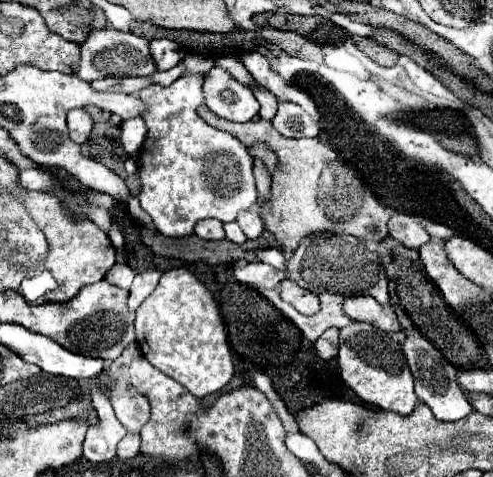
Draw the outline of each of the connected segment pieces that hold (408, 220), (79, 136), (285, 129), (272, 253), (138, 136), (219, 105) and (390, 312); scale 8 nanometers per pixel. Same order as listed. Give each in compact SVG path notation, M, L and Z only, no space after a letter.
M395 213L389 219L389 235L393 239L397 239L399 243L403 243L409 249L421 249L421 245L425 245L425 241L429 241L427 231L419 225L415 215L407 215L407 213Z
M79 107L67 113L67 125L69 125L69 137L75 143L85 143L93 129L93 119L83 107Z
M279 103L279 111L271 123L283 137L317 137L317 133L319 133L317 123L295 103Z
M261 249L261 251L257 251L257 257L259 257L259 261L269 263L277 269L285 269L285 265L287 265L285 253L281 253L281 249Z
M133 117L121 123L121 143L123 149L133 155L141 149L141 145L145 143L145 121L141 121L141 117Z
M213 65L205 75L203 93L205 105L223 119L249 121L259 113L259 103L253 91L219 65Z
M361 295L361 297L347 297L343 307L345 307L345 313L353 321L371 323L373 327L387 331L387 333L401 331L399 317L397 317L397 311L393 309L393 305L381 305L373 297Z

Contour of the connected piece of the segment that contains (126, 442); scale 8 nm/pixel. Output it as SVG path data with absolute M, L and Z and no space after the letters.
M127 435L120 442L119 448L117 448L117 457L121 460L134 458L139 453L139 443L141 443L139 435L135 435L135 437L133 435Z

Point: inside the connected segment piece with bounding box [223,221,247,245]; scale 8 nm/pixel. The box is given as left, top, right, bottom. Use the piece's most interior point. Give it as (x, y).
(232, 232)

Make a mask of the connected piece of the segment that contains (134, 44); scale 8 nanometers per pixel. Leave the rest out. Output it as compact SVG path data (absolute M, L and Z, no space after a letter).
M93 29L85 41L81 43L81 63L79 77L83 81L103 79L103 77L135 77L135 75L151 75L155 71L155 63L147 49L147 39L133 35L129 31L117 29Z

